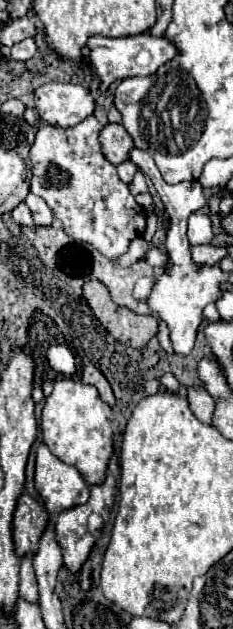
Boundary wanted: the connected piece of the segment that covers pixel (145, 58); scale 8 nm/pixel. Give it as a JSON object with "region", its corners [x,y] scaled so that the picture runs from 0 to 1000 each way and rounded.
{"region":[[[605,52],[605,56],[571,56],[571,59],[502,59],[502,62],[391,59],[356,81],[365,87],[373,87],[373,78],[382,78],[382,91],[399,97],[391,113],[451,135],[545,126],[545,122],[579,122],[579,119],[657,119],[691,103],[708,103],[725,94],[742,94],[760,87],[760,75],[742,65],[708,62],[708,56],[665,59],[648,52]]]}

